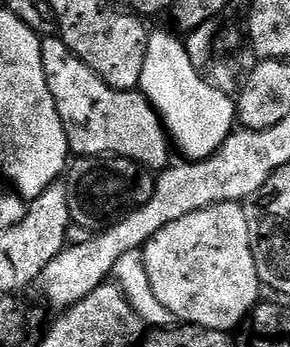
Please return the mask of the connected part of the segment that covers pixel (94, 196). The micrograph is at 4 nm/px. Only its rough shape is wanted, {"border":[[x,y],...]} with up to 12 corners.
{"border":[[123,155],[66,171],[75,226],[113,227],[154,197],[156,175]]}

